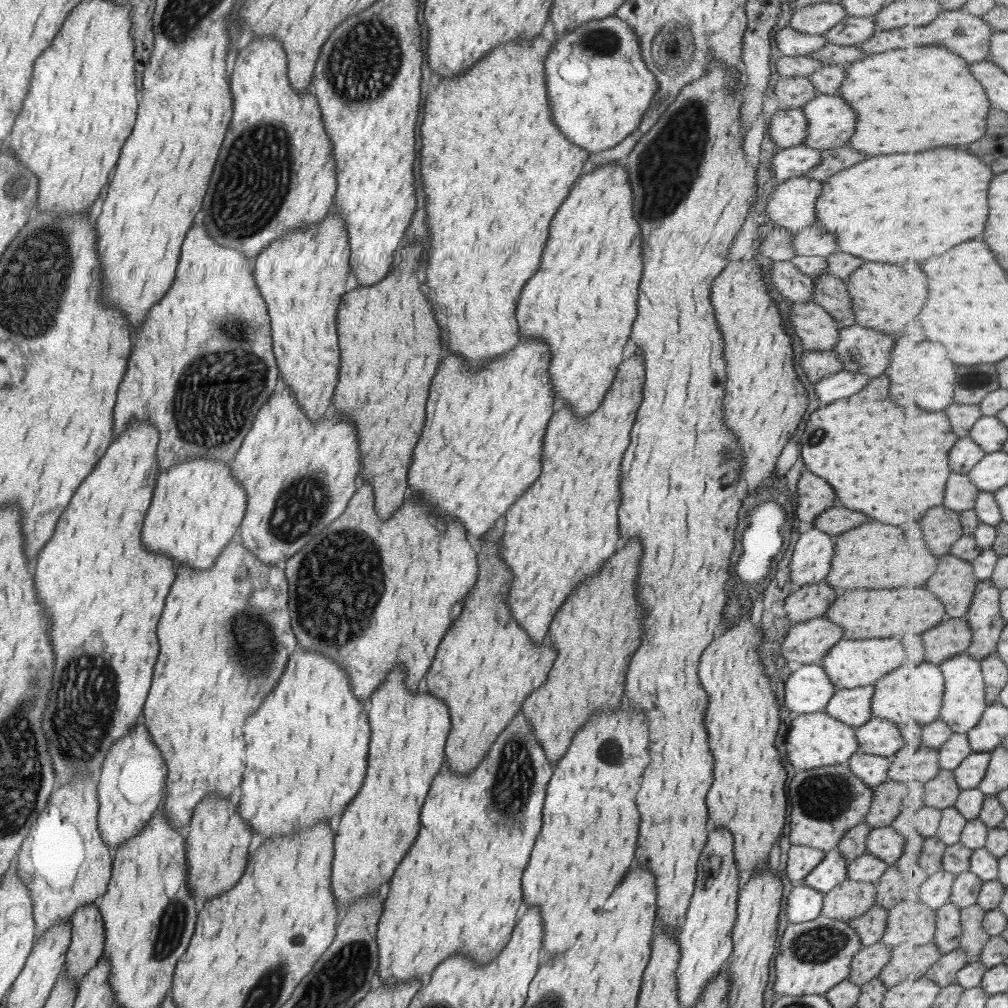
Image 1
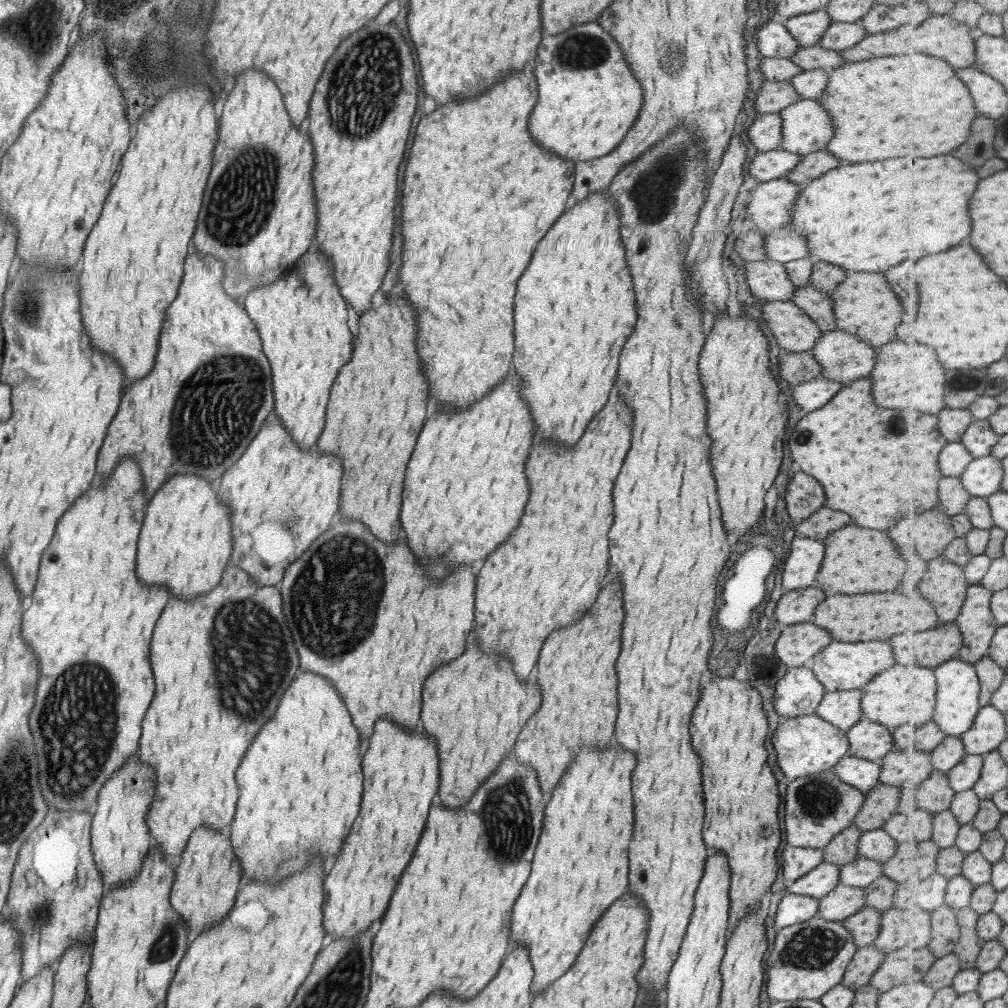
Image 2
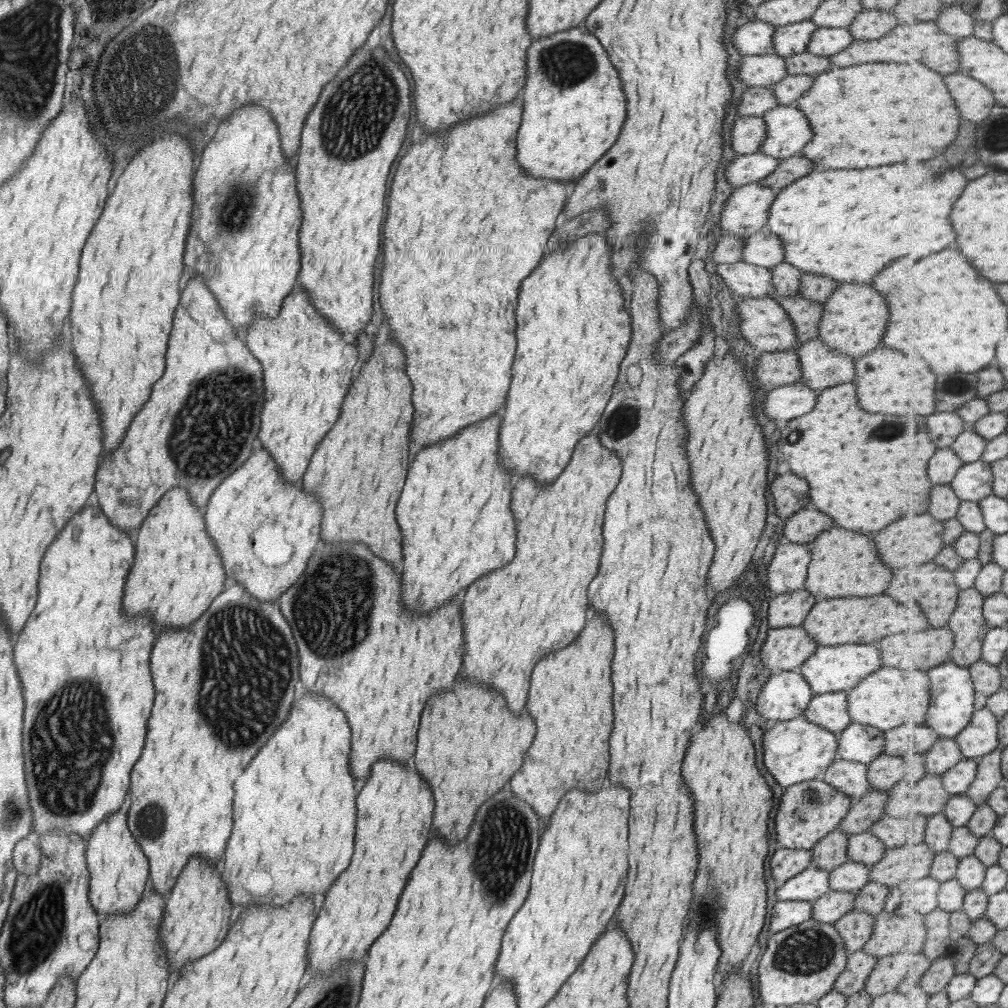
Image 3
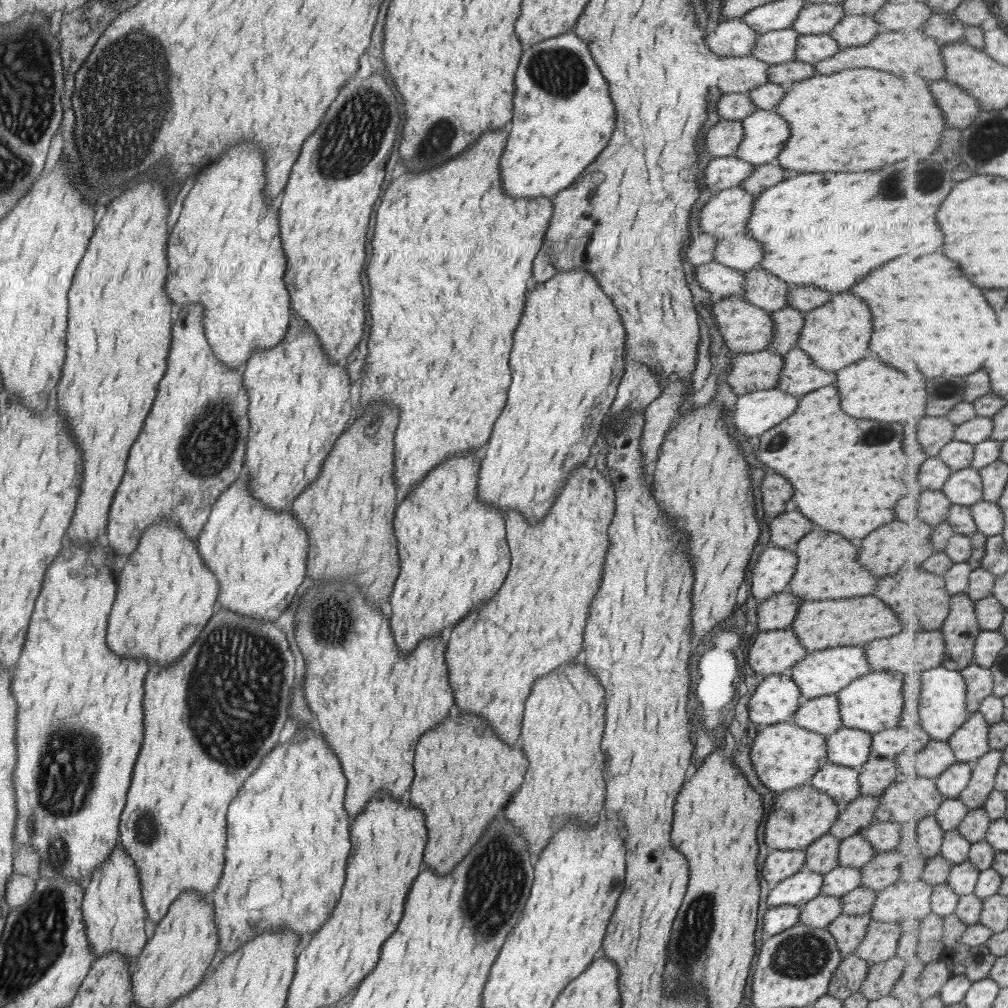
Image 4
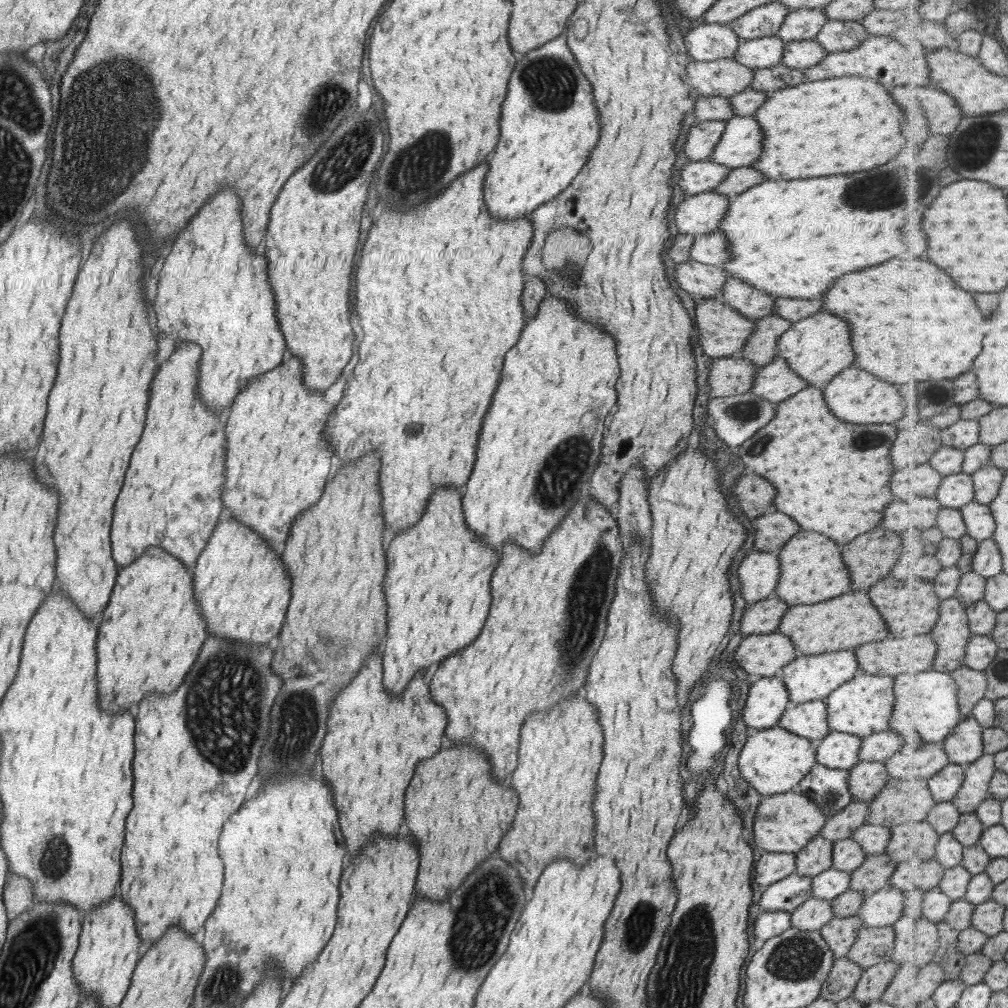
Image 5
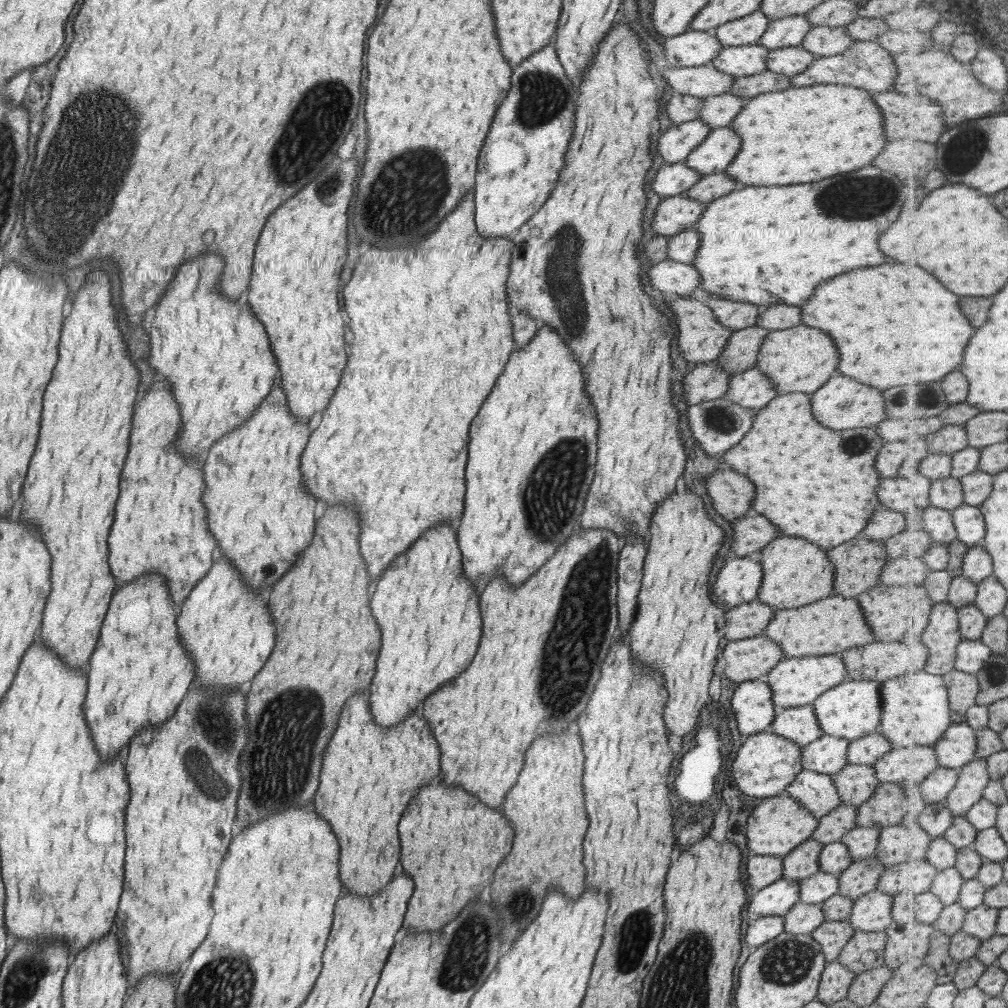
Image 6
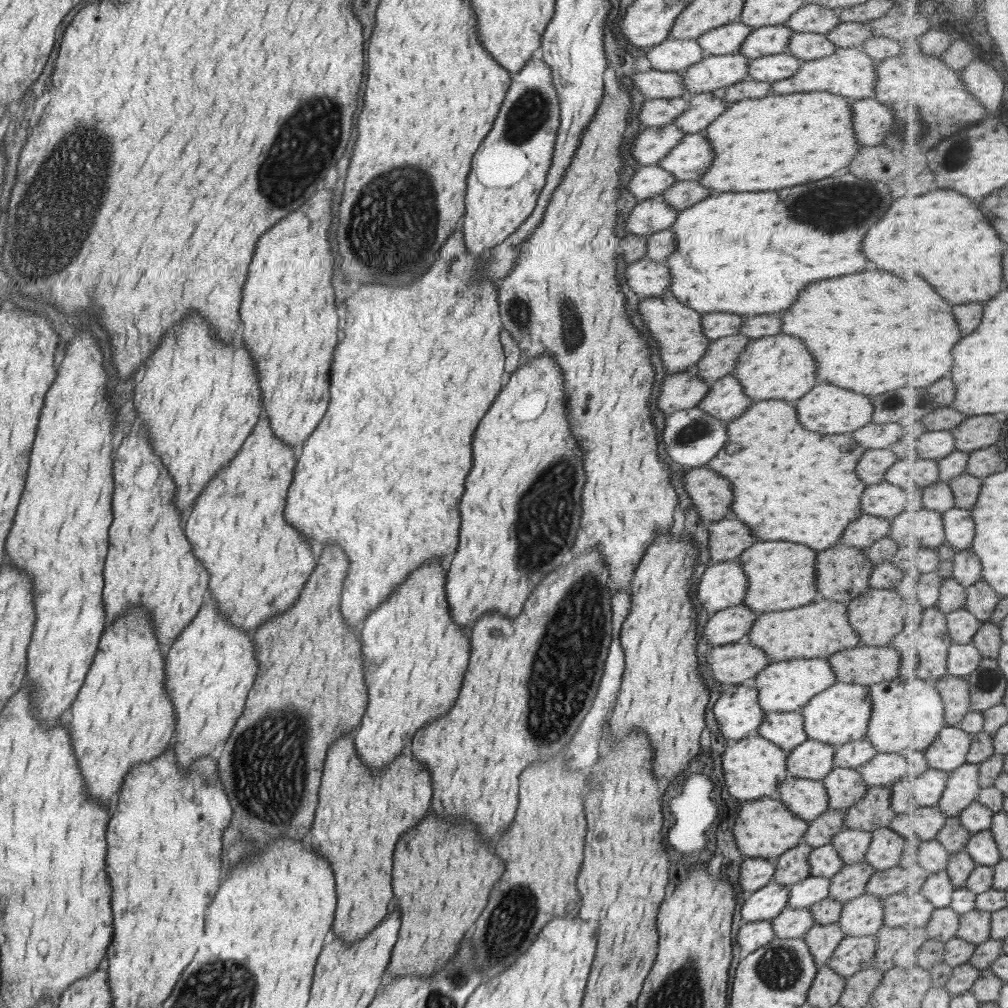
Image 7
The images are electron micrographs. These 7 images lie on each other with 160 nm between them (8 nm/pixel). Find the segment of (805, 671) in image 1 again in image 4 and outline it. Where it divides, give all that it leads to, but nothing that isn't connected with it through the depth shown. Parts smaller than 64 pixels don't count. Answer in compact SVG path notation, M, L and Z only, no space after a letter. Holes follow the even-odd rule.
M787 672L763 676L747 705L748 718L759 727L791 718L801 700L797 685Z

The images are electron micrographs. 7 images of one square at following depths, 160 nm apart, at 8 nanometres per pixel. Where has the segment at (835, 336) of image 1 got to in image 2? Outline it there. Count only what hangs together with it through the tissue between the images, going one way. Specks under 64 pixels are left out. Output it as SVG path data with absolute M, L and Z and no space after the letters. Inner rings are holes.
M790 300L763 303L761 320L781 352L809 351L824 335L815 323Z

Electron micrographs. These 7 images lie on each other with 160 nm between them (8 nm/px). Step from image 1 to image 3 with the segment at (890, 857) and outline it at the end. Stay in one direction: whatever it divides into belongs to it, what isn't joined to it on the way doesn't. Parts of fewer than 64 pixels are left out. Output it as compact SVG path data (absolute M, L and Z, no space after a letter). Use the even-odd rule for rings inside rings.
M868 831L857 835L848 835L847 860L865 866L876 864L883 858L885 848L877 836Z

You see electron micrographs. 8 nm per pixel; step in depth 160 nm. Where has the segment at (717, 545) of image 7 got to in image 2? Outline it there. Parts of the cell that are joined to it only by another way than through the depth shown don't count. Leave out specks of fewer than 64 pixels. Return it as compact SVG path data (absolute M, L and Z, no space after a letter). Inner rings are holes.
M821 508L815 514L800 520L795 527L796 536L807 536L815 540L823 540L829 532L849 524L849 516L841 512L833 512L829 508Z

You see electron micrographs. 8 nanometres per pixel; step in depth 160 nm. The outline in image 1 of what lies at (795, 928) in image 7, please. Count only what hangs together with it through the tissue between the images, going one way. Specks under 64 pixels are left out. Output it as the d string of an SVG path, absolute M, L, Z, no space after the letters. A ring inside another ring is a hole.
M843 880L822 895L820 914L833 920L846 921L862 915L874 902L875 883Z

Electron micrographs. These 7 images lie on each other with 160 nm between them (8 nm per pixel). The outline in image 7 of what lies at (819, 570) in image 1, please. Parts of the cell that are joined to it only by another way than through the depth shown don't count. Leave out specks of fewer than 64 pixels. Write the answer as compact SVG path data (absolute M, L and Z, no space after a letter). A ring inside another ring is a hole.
M733 560L712 563L699 577L695 602L708 614L741 604L747 579Z

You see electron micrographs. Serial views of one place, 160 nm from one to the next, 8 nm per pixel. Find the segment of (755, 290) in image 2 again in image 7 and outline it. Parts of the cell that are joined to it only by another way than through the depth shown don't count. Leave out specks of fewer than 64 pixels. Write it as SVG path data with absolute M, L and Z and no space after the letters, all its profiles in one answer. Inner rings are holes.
M643 256L625 267L623 278L625 278L625 286L638 296L660 298L666 297L670 274L664 263Z

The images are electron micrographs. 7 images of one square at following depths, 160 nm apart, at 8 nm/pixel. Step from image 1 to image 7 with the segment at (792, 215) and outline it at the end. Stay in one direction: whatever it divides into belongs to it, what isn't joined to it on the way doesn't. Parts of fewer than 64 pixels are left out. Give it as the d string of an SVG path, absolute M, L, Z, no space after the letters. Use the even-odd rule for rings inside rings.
M660 197L638 200L625 218L623 230L635 235L648 236L669 228L677 213L677 210L660 200Z

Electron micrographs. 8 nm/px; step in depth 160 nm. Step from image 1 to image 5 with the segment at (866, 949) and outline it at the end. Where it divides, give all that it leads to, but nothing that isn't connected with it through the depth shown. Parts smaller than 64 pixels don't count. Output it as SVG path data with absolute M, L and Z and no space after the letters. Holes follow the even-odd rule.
M846 957L834 959L827 978L822 982L819 997L838 1003L851 996L862 969Z

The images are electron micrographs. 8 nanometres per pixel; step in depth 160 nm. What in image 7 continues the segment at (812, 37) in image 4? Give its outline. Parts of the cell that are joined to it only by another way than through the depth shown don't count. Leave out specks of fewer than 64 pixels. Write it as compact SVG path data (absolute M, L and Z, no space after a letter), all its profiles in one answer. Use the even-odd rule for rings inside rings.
M788 52L760 56L748 60L747 78L774 83L797 72L801 61Z

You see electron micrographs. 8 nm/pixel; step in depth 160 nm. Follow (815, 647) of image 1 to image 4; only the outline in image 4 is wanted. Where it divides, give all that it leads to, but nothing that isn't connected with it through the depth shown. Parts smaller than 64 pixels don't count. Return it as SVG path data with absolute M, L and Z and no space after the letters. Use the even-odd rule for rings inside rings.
M789 629L761 631L747 648L747 664L763 676L784 673L807 651Z

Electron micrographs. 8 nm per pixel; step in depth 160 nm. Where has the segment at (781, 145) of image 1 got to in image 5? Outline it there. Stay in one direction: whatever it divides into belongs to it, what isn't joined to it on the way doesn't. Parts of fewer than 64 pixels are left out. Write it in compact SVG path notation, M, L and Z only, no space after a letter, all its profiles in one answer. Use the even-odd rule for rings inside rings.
M724 121L695 122L685 134L685 142L681 146L683 154L693 162L707 159L715 144L721 140L723 129Z

